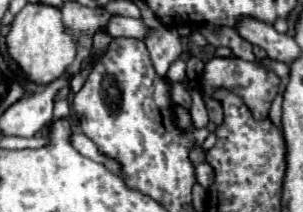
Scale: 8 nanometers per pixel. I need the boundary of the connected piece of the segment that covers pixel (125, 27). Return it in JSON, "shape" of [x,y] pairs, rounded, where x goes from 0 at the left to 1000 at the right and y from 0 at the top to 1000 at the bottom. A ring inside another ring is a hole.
{"shape":[[[363,80],[350,146],[370,175],[429,175],[429,184],[482,184],[482,118],[455,90],[422,90],[422,80]]]}

